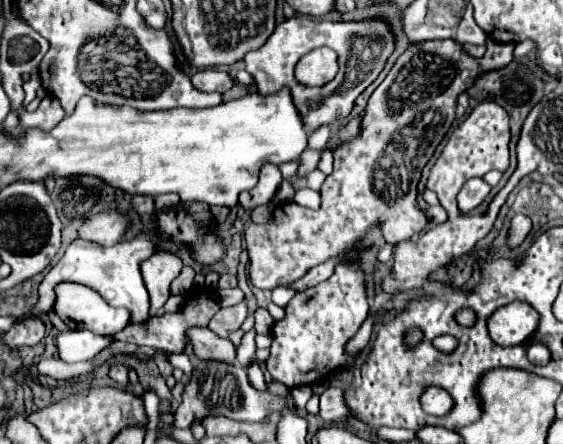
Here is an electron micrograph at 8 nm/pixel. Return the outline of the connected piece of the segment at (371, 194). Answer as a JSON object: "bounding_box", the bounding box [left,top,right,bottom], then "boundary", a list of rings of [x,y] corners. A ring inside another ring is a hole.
{"bounding_box":[246,37,513,290],"boundary":[[[488,37],[486,54],[478,60],[478,58],[468,56],[466,50],[462,48],[462,44],[456,42],[456,40],[430,40],[430,42],[410,44],[408,50],[406,50],[406,52],[404,52],[396,62],[394,62],[394,66],[392,66],[392,70],[388,72],[388,76],[384,78],[384,82],[382,82],[382,84],[374,90],[374,94],[370,96],[368,106],[366,106],[366,114],[364,114],[364,120],[362,120],[362,130],[360,130],[358,138],[354,138],[352,142],[348,142],[348,144],[340,146],[338,150],[334,150],[334,172],[326,178],[324,186],[320,188],[320,194],[322,194],[322,206],[320,206],[320,210],[298,208],[296,202],[288,202],[288,204],[280,204],[280,206],[276,206],[276,210],[274,210],[274,220],[272,220],[272,222],[268,222],[268,224],[250,224],[250,226],[248,226],[248,230],[246,230],[246,244],[248,244],[248,248],[246,248],[246,250],[248,250],[248,256],[250,256],[250,284],[253,284],[259,289],[269,290],[273,290],[276,286],[290,284],[290,282],[302,278],[302,276],[304,276],[312,266],[316,266],[316,264],[320,264],[320,262],[326,262],[328,258],[336,258],[336,256],[344,256],[344,254],[356,252],[356,244],[362,240],[362,236],[366,234],[366,230],[368,230],[370,226],[376,226],[376,224],[380,226],[380,230],[382,230],[382,238],[384,238],[388,244],[398,244],[398,242],[402,242],[402,240],[410,240],[412,236],[416,236],[418,232],[422,232],[422,230],[426,228],[426,224],[428,224],[428,218],[426,218],[426,212],[418,206],[418,200],[416,200],[416,194],[418,194],[418,182],[420,182],[422,168],[428,164],[428,160],[432,158],[434,150],[438,148],[438,144],[442,142],[442,138],[444,138],[446,132],[450,130],[452,122],[456,120],[456,102],[458,102],[458,96],[460,96],[462,92],[466,92],[468,86],[470,86],[468,82],[462,80],[460,74],[462,74],[462,70],[468,70],[470,74],[472,74],[474,69],[478,69],[478,67],[483,71],[502,68],[502,66],[506,66],[506,64],[510,64],[513,61],[513,50],[513,44],[496,42]],[[396,78],[402,78],[402,82],[404,82],[404,96],[400,96],[398,92],[392,90]],[[374,182],[388,182],[388,188],[382,192],[382,190],[378,190],[378,188],[374,186]]]}

